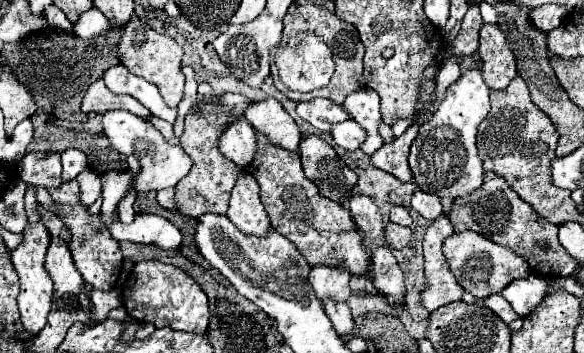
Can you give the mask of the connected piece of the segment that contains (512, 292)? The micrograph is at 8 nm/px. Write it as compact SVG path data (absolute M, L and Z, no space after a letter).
M531 273L525 279L513 281L501 295L511 303L519 317L527 317L547 295L547 285L551 279Z

